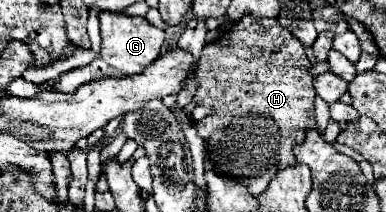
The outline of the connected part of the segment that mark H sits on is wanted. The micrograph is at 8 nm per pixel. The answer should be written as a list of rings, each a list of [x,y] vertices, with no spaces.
[[[244,16],[230,30],[226,30],[216,42],[204,46],[198,60],[196,78],[200,82],[194,100],[212,106],[214,114],[196,122],[198,134],[210,140],[210,158],[220,168],[226,178],[242,180],[254,196],[260,196],[262,190],[270,184],[270,178],[296,162],[292,148],[302,142],[306,130],[316,128],[314,122],[314,80],[308,72],[310,60],[290,30],[282,28],[276,18],[250,18]]]

